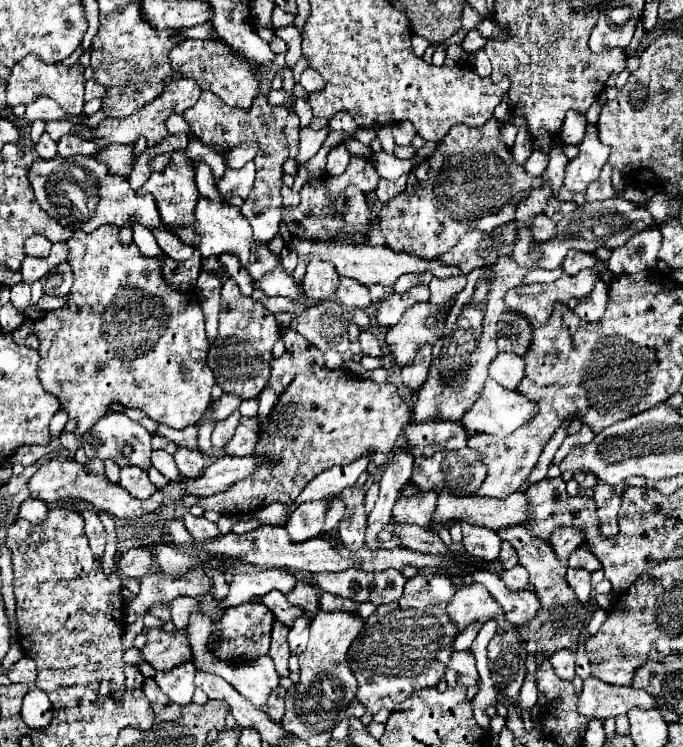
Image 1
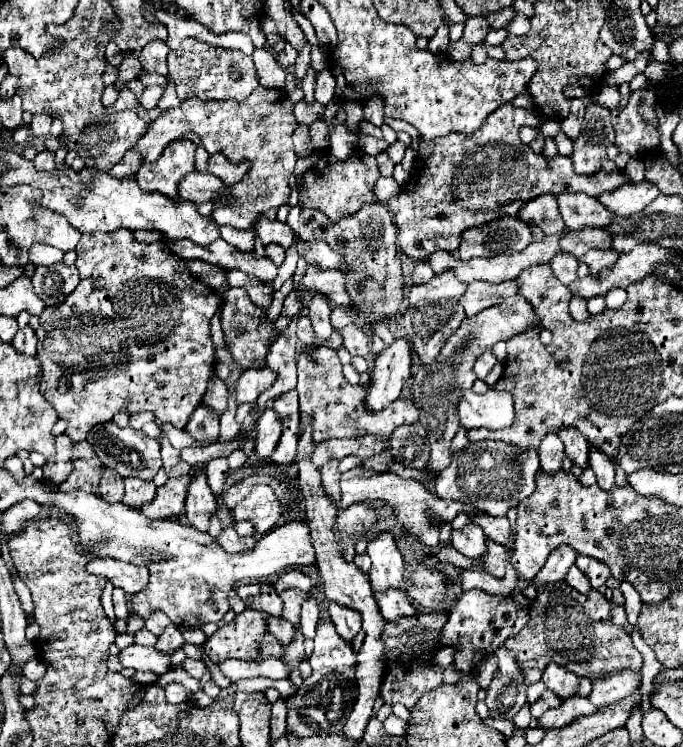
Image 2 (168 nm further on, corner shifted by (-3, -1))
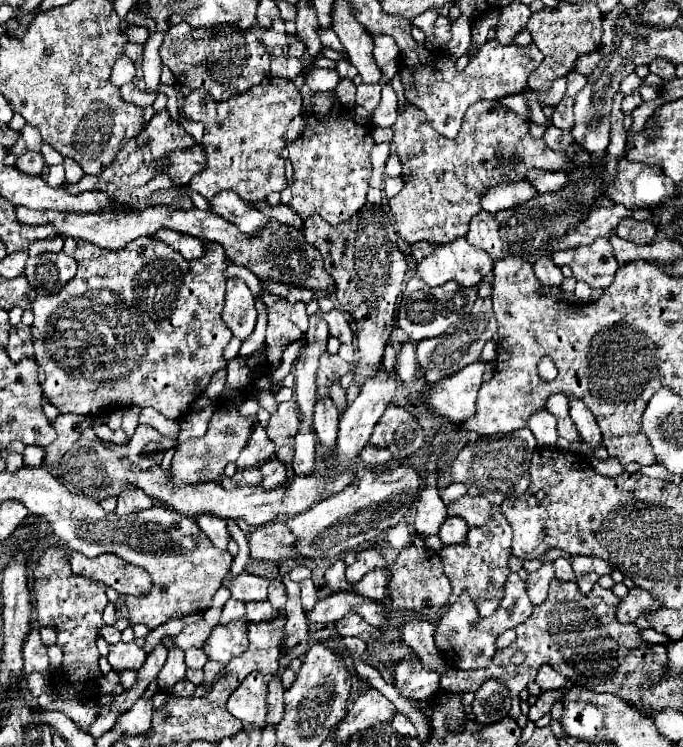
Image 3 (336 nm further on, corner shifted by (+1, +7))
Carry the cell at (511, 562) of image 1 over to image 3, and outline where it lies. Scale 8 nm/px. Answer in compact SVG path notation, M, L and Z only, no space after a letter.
M493 505L493 519L483 527L471 527L467 539L459 545L449 545L439 551L439 557L445 565L445 575L451 581L453 593L459 595L469 591L471 599L477 603L481 615L491 615L503 597L503 585L507 575L511 573L507 567L507 559L511 557L511 525L503 517L501 509Z

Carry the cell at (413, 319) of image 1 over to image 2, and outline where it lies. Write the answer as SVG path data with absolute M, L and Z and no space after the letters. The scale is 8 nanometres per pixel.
M397 339L375 361L371 373L371 385L363 399L367 411L381 411L395 399L399 399L403 383L411 375L411 347L407 341Z

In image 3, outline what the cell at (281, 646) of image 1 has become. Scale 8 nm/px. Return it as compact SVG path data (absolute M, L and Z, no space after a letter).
M247 603L247 621L271 621L277 617L277 611L265 603Z

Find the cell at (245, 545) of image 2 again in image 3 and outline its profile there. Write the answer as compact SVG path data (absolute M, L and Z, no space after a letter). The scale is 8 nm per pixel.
M279 519L263 527L257 527L249 539L251 559L285 561L291 555L291 547L293 547L293 535Z

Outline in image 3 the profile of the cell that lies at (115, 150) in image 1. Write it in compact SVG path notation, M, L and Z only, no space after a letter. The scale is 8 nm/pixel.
M265 77L259 85L251 87L247 93L237 93L227 101L215 101L205 89L193 89L189 97L185 99L185 105L181 107L181 115L191 121L203 123L204 137L202 147L206 155L205 169L191 179L189 187L203 195L207 201L213 199L213 195L231 189L239 193L245 201L265 201L267 195L275 191L285 191L287 189L287 179L285 179L285 159L281 157L281 151L285 147L285 131L287 125L293 117L297 117L303 111L303 101L301 93L295 89L295 85L287 79L279 77Z

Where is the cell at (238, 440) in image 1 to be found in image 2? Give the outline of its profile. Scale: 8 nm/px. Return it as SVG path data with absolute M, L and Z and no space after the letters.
M267 409L263 413L263 417L259 419L257 425L257 445L255 445L255 457L271 457L279 439L281 439L281 417L277 411Z

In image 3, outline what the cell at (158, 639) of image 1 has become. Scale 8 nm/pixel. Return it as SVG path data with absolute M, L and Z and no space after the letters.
M119 641L117 645L111 645L107 659L109 659L109 663L115 671L125 671L125 669L135 669L137 671L145 663L147 653L135 641L131 641L131 643Z

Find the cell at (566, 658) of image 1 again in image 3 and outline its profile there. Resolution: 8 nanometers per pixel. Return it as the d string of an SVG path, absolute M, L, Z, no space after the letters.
M541 665L535 683L537 683L543 691L549 691L549 689L559 689L559 687L563 687L563 685L567 683L567 679L565 679L559 671L555 671L551 665Z

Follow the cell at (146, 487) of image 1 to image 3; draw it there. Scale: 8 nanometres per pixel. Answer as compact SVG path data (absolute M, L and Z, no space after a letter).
M125 487L125 491L117 497L117 515L121 515L121 517L131 515L131 513L149 509L153 505L155 505L155 501L139 487Z

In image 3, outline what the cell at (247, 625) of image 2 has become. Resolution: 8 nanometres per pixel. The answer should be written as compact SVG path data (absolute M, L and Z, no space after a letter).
M227 623L227 625L217 625L211 631L209 641L205 641L203 651L207 653L209 659L219 661L219 663L229 663L233 657L241 655L249 647L249 637L247 637L247 623Z

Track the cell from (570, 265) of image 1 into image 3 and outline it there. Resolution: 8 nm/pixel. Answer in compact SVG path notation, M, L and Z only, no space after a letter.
M541 255L541 257L537 257L535 263L533 263L533 269L535 269L537 279L541 279L543 285L561 285L561 281L563 281L563 273L561 273L561 269L553 263L551 255Z

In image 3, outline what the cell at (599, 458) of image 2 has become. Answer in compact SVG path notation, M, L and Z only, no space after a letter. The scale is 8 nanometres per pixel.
M569 399L569 407L571 407L569 409L571 419L575 421L575 425L579 429L583 443L587 443L589 447L599 447L601 445L601 431L597 427L591 411L579 399Z

